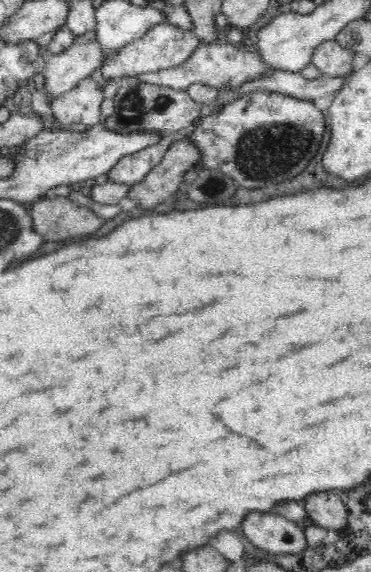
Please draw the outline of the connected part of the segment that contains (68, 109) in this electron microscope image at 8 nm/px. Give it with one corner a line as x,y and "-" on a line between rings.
89,77
80,80
75,87
49,103
54,118
61,124
86,124
101,122
103,90
97,81

